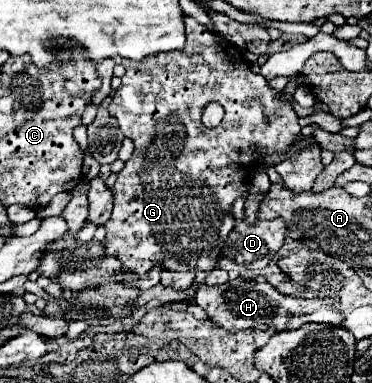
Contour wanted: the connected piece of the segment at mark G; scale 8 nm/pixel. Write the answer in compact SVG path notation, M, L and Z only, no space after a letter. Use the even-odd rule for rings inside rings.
M185 17L185 27L187 27L187 47L183 47L183 51L167 51L167 53L159 53L159 55L149 55L143 61L129 61L123 59L123 67L125 67L125 75L121 77L121 87L113 93L113 101L109 105L109 113L119 121L119 129L123 131L125 137L129 137L135 145L133 157L125 163L123 171L117 175L113 189L113 215L111 219L105 223L107 235L103 239L103 247L105 247L105 255L107 257L117 257L121 261L121 269L123 273L135 273L135 275L143 275L147 273L151 267L163 267L169 271L213 271L217 267L217 257L219 251L223 249L223 243L227 241L229 231L235 227L235 217L231 211L231 205L237 197L241 197L247 191L249 179L253 175L256 167L263 163L265 155L273 155L273 153L285 153L289 151L289 147L295 143L295 139L301 133L301 125L299 125L299 117L293 111L293 107L289 105L289 101L281 101L275 97L275 91L269 89L267 79L263 79L261 75L253 73L243 57L243 51L235 45L231 45L231 41L225 41L221 35L209 31L205 25L197 23L193 17ZM207 103L219 103L225 109L225 117L221 121L221 125L209 129L201 123L201 113L205 109Z

